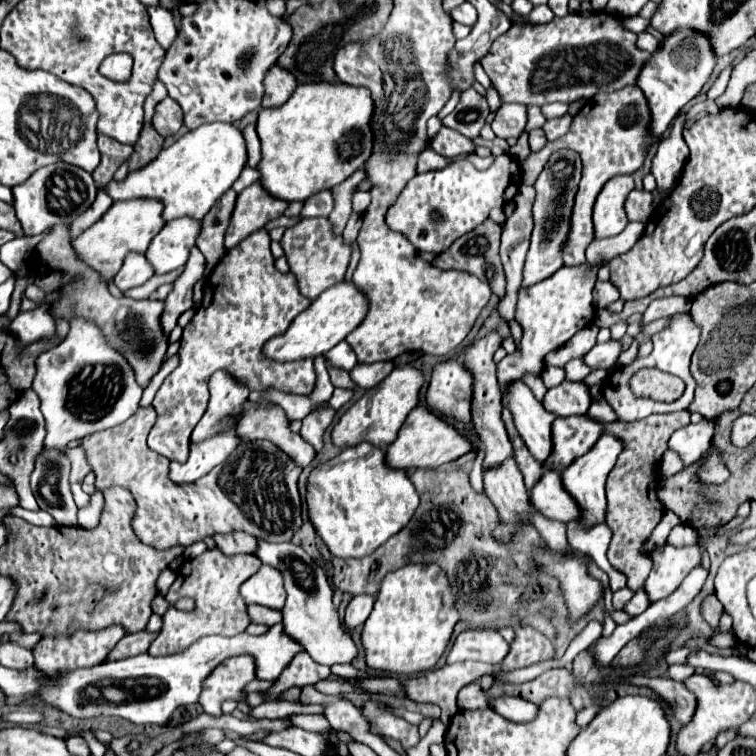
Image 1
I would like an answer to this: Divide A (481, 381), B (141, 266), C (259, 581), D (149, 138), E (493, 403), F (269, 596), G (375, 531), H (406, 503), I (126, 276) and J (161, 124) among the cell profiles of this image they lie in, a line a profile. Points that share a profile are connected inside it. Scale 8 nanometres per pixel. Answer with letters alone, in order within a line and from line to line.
A E
B I
C F
D
G H
J

